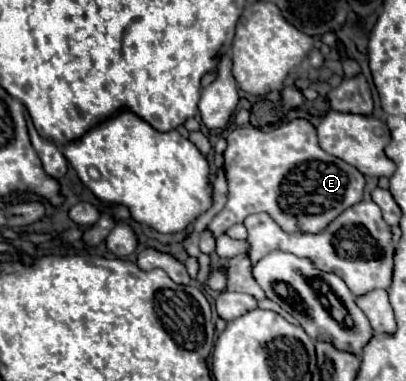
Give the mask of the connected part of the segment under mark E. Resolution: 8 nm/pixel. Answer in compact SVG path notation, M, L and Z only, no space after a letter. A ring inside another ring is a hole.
M294 119L268 133L252 125L236 127L226 135L226 141L228 145L224 151L224 173L228 181L228 201L206 227L214 237L220 237L236 223L242 223L250 213L262 211L270 213L270 217L274 217L274 221L288 233L320 233L334 217L362 201L364 175L346 161L322 151L316 139L316 129L306 119Z

